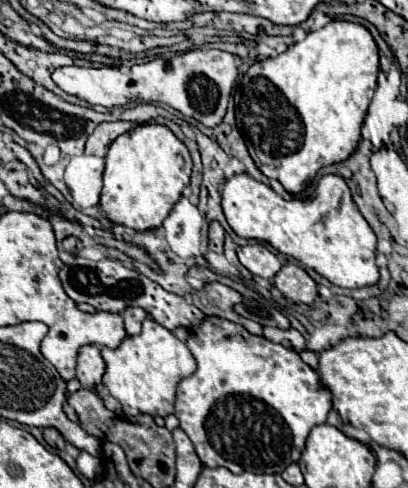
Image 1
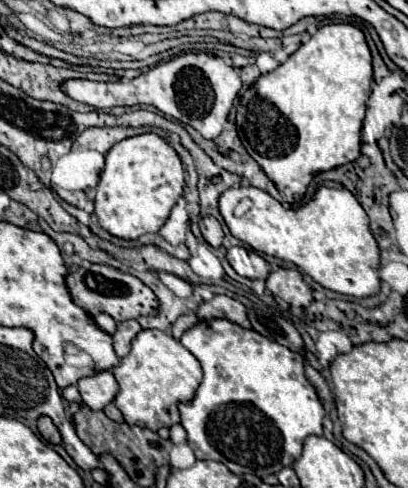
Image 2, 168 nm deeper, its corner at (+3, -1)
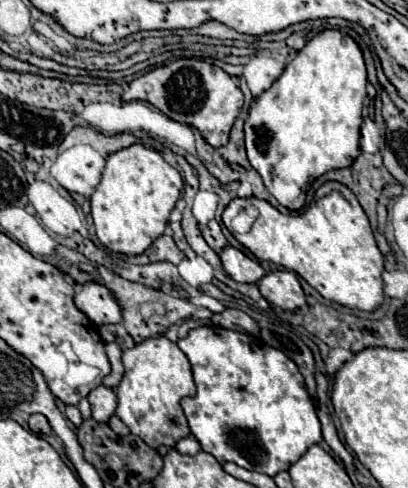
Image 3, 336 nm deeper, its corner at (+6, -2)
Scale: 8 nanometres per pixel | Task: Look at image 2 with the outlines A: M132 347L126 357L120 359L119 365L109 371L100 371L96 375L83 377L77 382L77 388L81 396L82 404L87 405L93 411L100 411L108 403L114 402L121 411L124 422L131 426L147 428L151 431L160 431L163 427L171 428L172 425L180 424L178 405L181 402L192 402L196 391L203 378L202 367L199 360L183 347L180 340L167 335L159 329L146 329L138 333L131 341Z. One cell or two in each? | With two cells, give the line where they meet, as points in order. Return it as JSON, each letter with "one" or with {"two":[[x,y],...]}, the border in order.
{"A":{"two":[[112,371],[112,375],[118,385],[114,401]]}}

